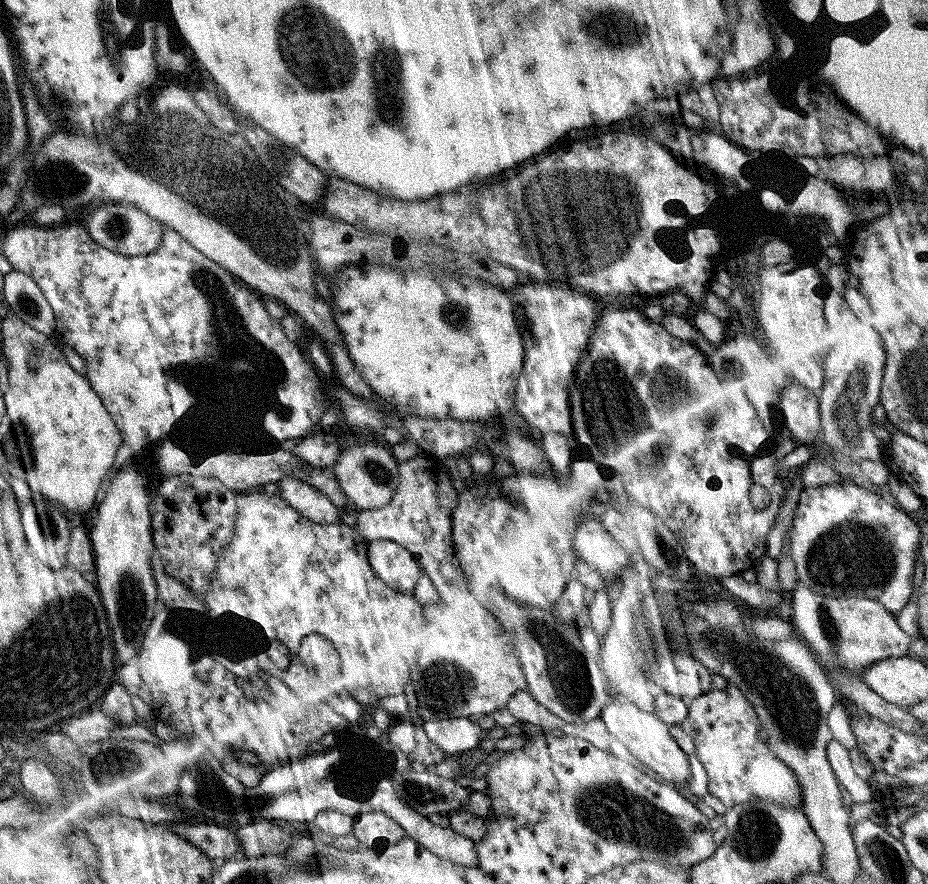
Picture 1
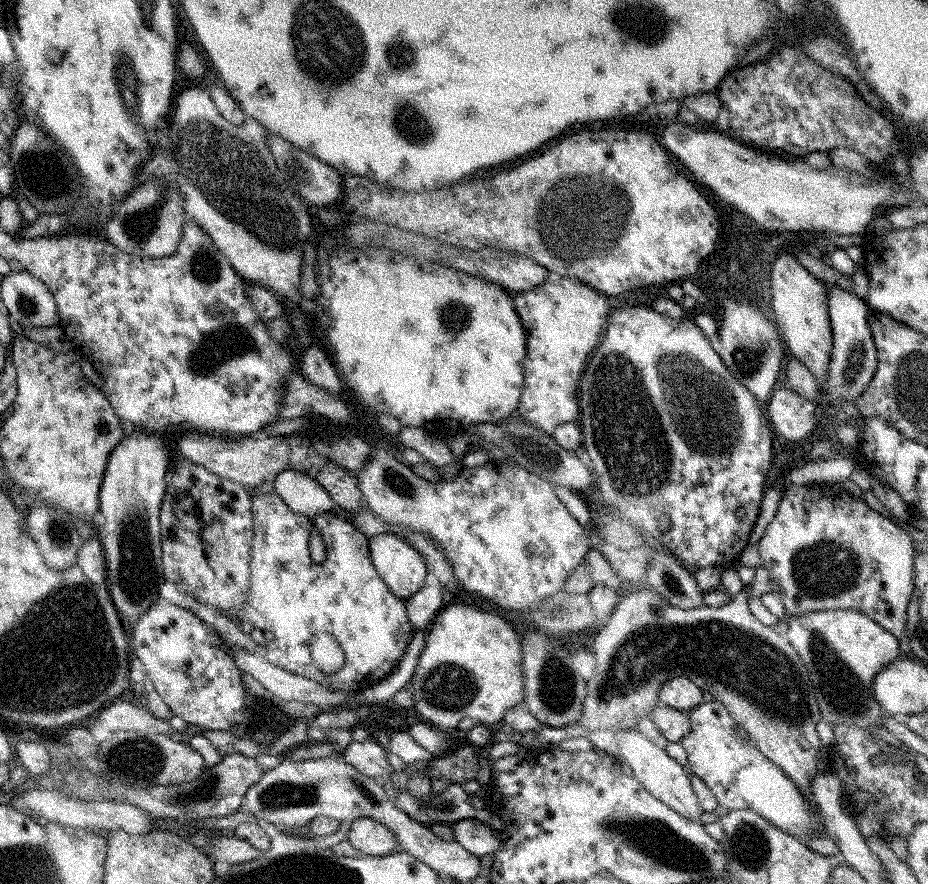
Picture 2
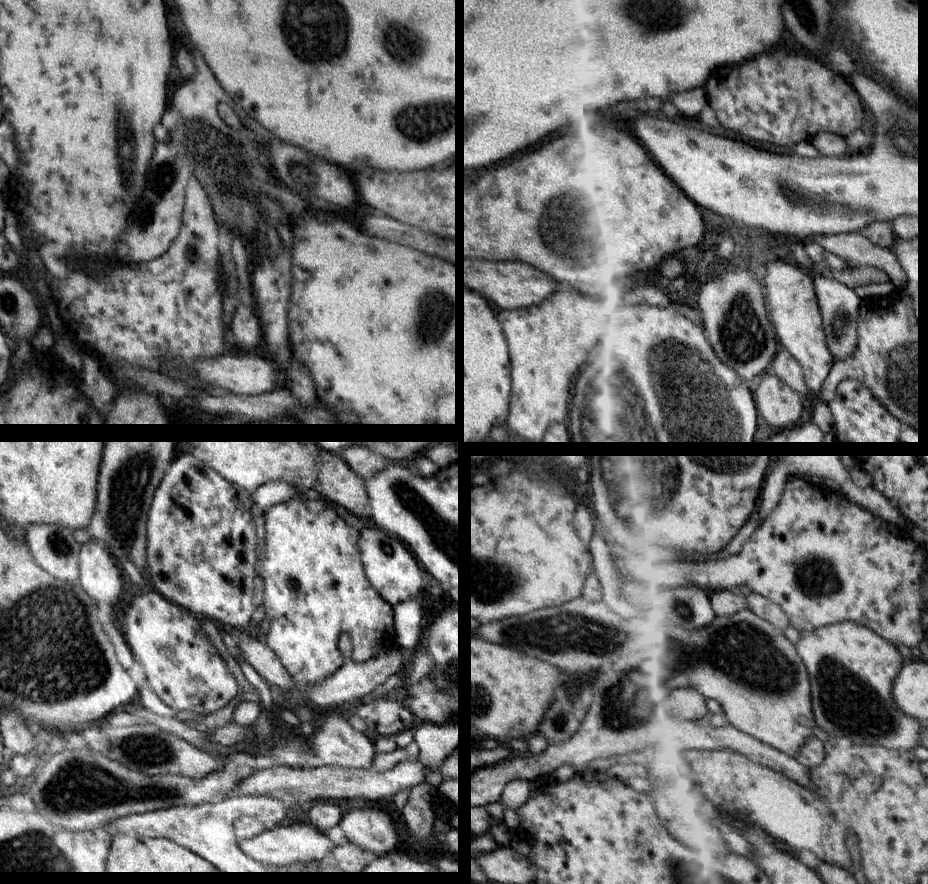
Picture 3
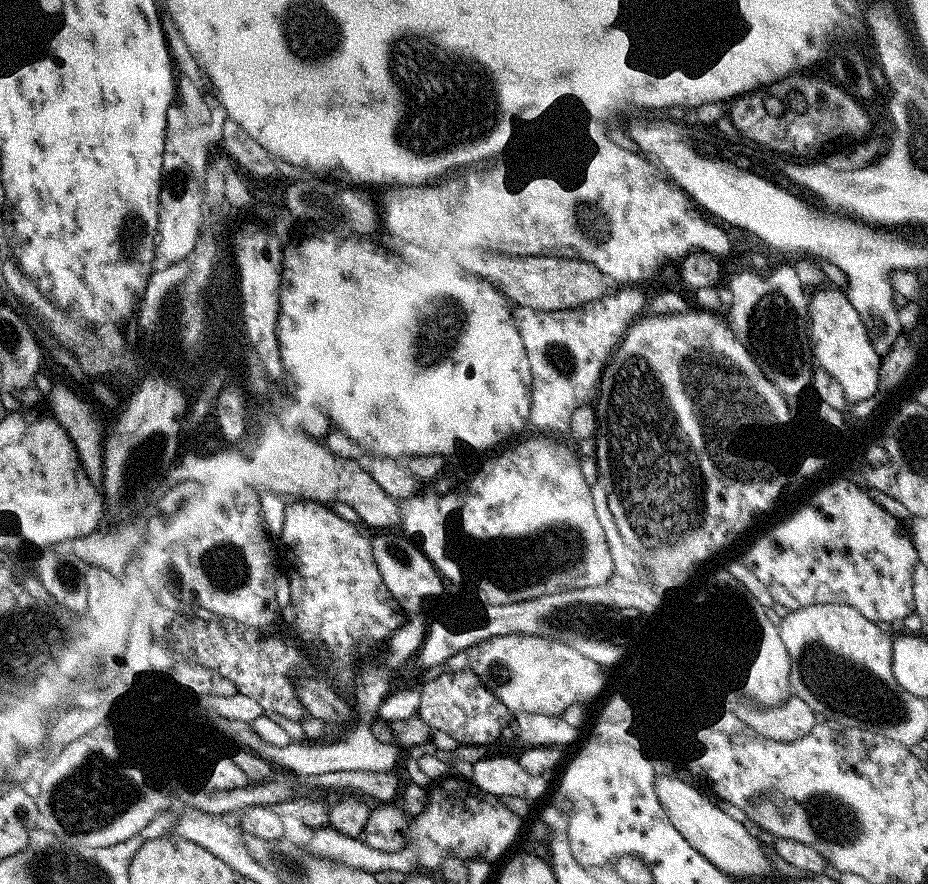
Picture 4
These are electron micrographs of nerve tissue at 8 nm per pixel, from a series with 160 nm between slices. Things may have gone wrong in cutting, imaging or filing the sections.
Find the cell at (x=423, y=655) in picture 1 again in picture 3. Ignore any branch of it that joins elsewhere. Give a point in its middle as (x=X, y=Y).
(x=504, y=694)

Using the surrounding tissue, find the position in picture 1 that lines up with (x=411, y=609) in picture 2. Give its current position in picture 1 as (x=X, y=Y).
(x=404, y=615)

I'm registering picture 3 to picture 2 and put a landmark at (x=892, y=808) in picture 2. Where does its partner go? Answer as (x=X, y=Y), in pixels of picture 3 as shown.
(x=897, y=814)

